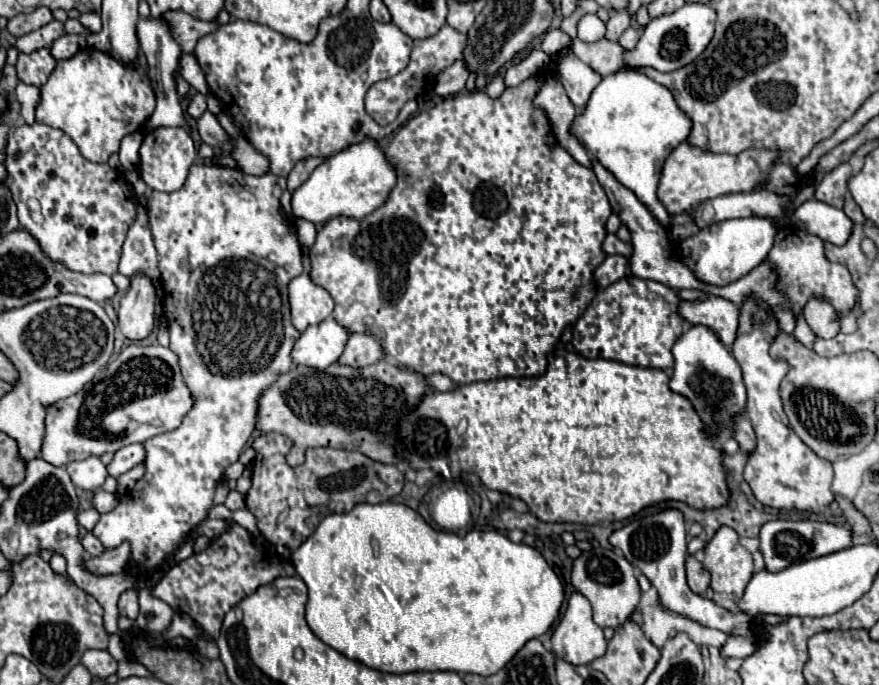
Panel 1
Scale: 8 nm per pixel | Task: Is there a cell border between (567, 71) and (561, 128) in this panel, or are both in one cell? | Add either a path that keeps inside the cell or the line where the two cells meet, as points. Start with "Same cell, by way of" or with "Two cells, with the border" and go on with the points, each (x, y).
Two cells, with the border (554, 74), (562, 83), (562, 86), (564, 86), (570, 102), (577, 108), (578, 112)

